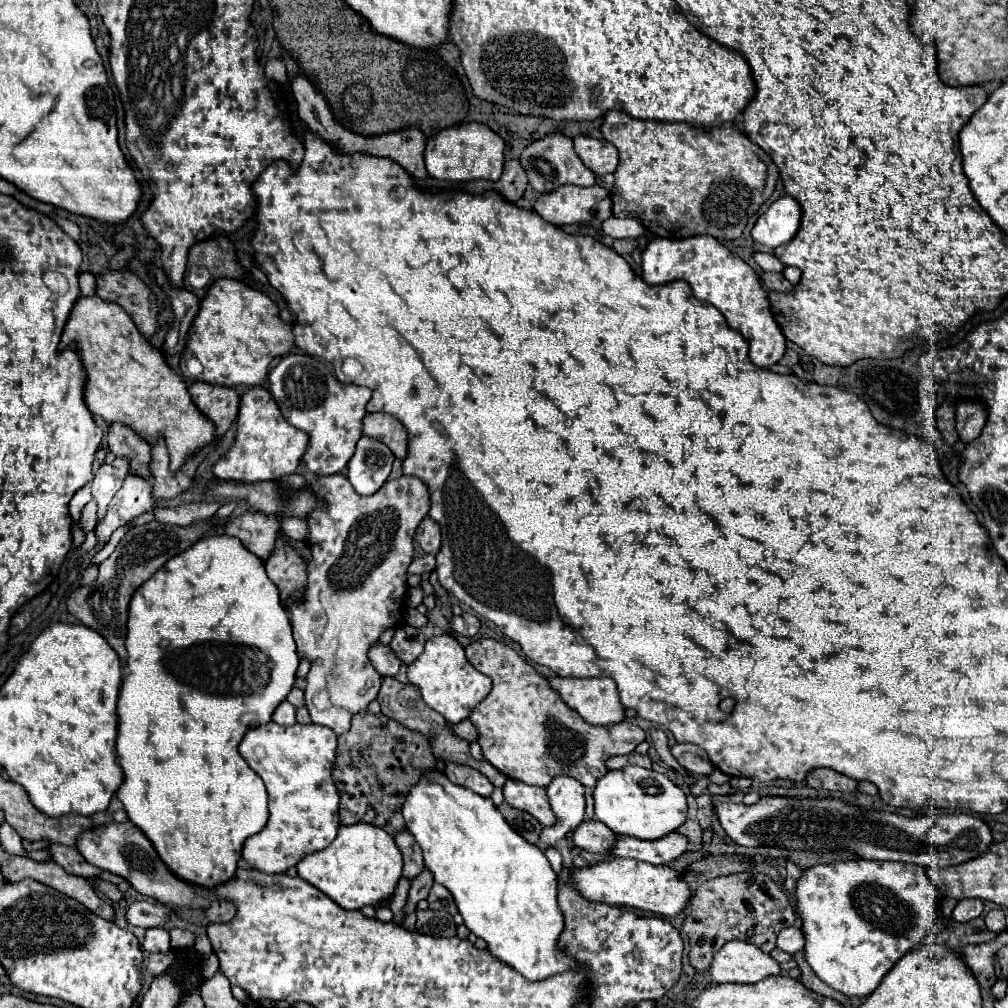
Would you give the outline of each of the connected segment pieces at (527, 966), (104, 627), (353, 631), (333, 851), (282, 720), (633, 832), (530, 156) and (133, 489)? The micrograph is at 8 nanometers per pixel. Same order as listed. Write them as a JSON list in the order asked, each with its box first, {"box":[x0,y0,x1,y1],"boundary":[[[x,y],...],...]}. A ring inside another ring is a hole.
[{"box":[402,770,582,982],"boundary":[[[434,770],[410,790],[402,814],[408,832],[416,838],[424,852],[424,864],[434,874],[434,882],[446,886],[452,892],[466,928],[478,938],[486,940],[488,952],[494,958],[514,968],[530,982],[582,968],[580,962],[568,958],[568,954],[564,954],[564,950],[558,946],[560,934],[564,930],[564,916],[558,906],[556,872],[538,846],[520,838],[520,834],[516,834],[504,822],[490,798],[480,798],[464,786],[452,786],[452,782],[448,782],[442,772]]]},{"box":[68,518,216,664],"boundary":[[[216,518],[196,522],[196,526],[174,526],[150,522],[144,526],[132,528],[116,546],[116,550],[100,564],[100,576],[88,584],[76,588],[68,598],[68,612],[80,620],[80,624],[96,630],[106,638],[106,642],[116,650],[120,662],[126,664],[126,620],[128,620],[128,604],[132,594],[138,590],[142,582],[146,582],[158,568],[162,568],[172,556],[190,548],[196,540],[200,540],[212,526],[216,526]],[[196,530],[196,540],[194,540]]]},{"box":[286,474,430,736],"boundary":[[[342,474],[322,476],[312,484],[316,498],[324,500],[324,506],[318,506],[308,516],[310,528],[310,548],[312,562],[308,562],[308,586],[304,592],[304,604],[288,602],[286,610],[292,620],[294,640],[298,654],[312,660],[312,668],[306,676],[306,706],[312,716],[312,722],[328,726],[336,736],[350,730],[350,720],[360,710],[366,710],[368,704],[378,696],[382,676],[368,662],[368,646],[378,642],[380,634],[386,628],[402,624],[402,610],[406,598],[406,570],[414,554],[414,532],[420,520],[430,510],[428,486],[416,476],[400,476],[388,480],[376,494],[360,496]],[[318,690],[330,692],[332,706],[324,712],[316,710],[312,698]]]},{"box":[298,826,402,910],"boundary":[[[340,826],[338,836],[330,846],[312,852],[298,862],[298,876],[322,890],[344,910],[360,910],[362,906],[376,906],[392,898],[402,876],[402,854],[394,844],[394,838],[376,826]]]},{"box":[272,700,296,726],"boundary":[[[282,700],[282,702],[278,704],[278,708],[274,710],[274,714],[272,714],[272,720],[278,722],[278,724],[284,724],[284,726],[290,726],[290,724],[296,722],[294,716],[296,716],[296,708],[294,708],[290,702]]]},{"box":[592,766,688,840],"boundary":[[[626,766],[622,770],[608,772],[600,778],[592,796],[596,804],[596,818],[616,834],[656,840],[674,832],[686,820],[688,806],[684,792],[664,774],[640,766]]]},{"box":[520,134,596,194],"boundary":[[[548,134],[546,138],[532,142],[522,152],[520,162],[528,172],[530,186],[540,194],[554,192],[564,184],[576,184],[576,186],[594,186],[596,184],[596,176],[578,160],[574,146],[572,146],[572,140],[562,134]]]},{"box":[96,474,154,544],"boundary":[[[128,474],[122,488],[112,498],[106,518],[96,526],[98,542],[106,544],[116,528],[128,524],[136,516],[150,512],[150,510],[154,510],[150,484],[142,476]]]}]

